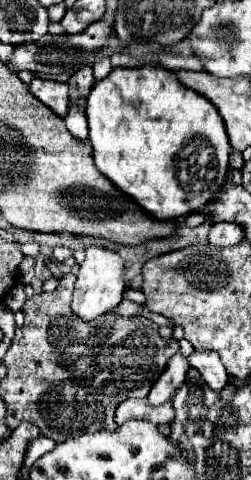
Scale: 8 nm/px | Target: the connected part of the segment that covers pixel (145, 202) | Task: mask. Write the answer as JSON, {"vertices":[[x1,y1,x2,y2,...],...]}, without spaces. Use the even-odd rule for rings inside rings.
{"vertices":[[159,66,115,68,107,78,95,82,85,114,97,170,123,194,133,198,151,218,165,222,199,212,223,188,231,154,223,120,207,98,179,86,171,70]]}

